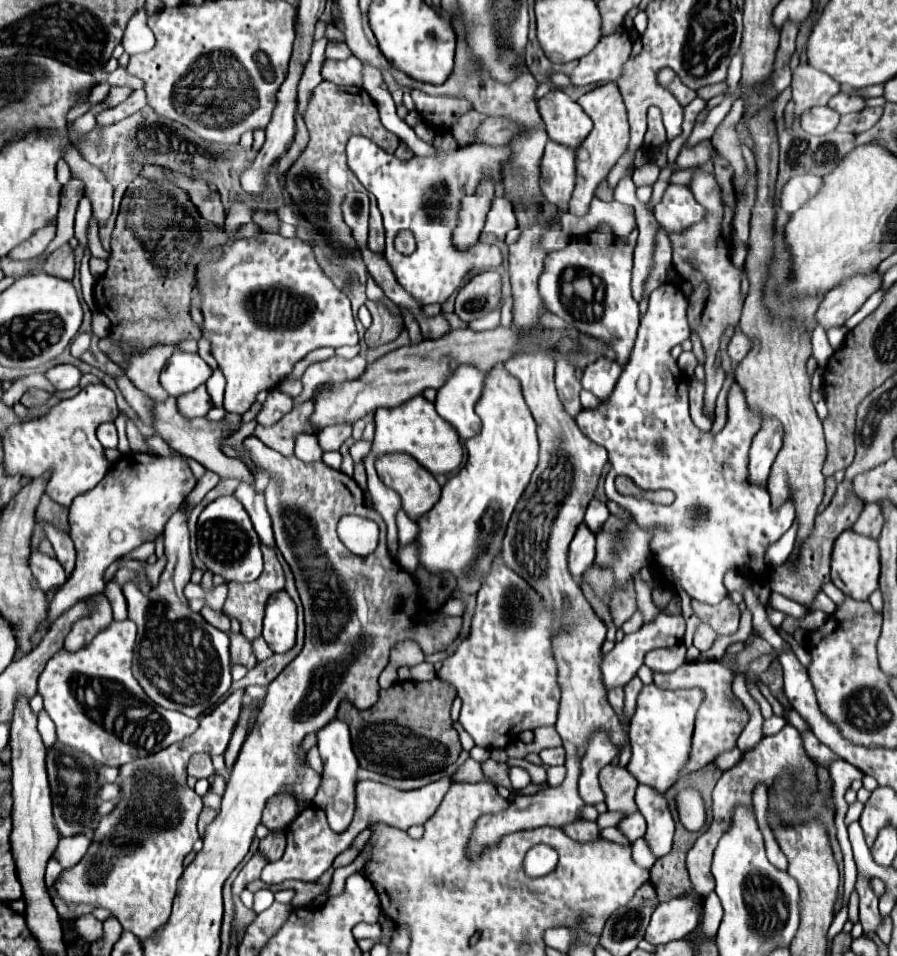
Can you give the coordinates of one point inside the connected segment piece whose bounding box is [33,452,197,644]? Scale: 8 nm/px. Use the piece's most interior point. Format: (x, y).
(131, 505)

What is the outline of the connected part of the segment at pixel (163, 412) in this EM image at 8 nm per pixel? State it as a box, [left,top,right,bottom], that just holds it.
[155,398,261,484]

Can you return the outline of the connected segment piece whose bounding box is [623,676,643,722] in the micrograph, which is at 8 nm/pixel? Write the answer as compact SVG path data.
M635 676L635 678L625 686L625 706L623 706L623 716L625 716L627 722L631 720L631 716L633 716L633 712L635 712L635 700L637 700L637 694L639 694L641 686L643 686L643 684L641 684L639 676Z

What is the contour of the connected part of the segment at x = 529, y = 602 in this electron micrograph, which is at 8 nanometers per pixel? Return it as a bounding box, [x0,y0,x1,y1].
[437,560,561,750]

